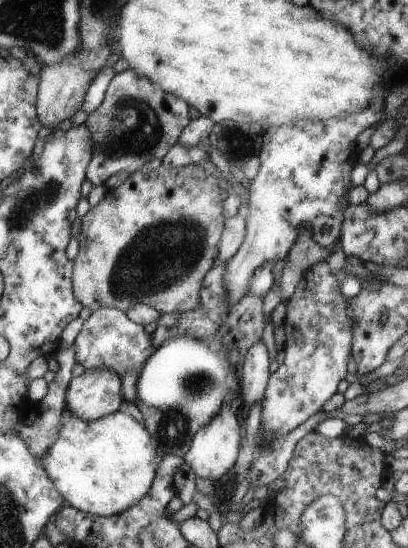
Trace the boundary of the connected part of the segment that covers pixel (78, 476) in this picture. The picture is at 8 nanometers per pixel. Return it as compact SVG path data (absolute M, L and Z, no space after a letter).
M67 408L64 420L59 440L50 446L43 466L63 494L65 503L98 517L116 515L133 506L156 477L156 448L151 446L148 430L139 426L131 415L118 411L87 421Z

